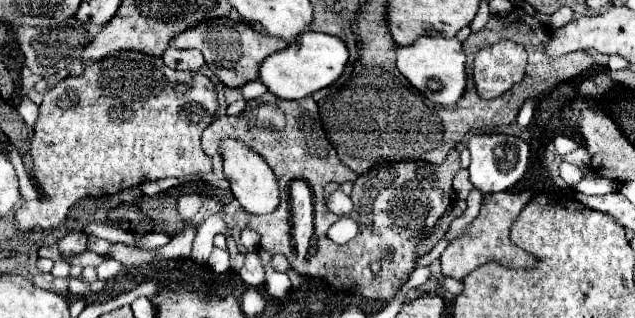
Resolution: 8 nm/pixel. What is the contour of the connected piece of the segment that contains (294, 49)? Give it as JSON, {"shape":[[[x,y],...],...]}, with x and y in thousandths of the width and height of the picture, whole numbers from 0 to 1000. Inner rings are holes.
{"shape":[[[488,97],[476,104],[450,154],[419,179],[419,192],[413,192],[409,204],[406,248],[422,274],[425,292],[431,292],[441,311],[476,311],[526,261],[542,223],[545,192],[548,192],[548,154],[532,116]]]}

